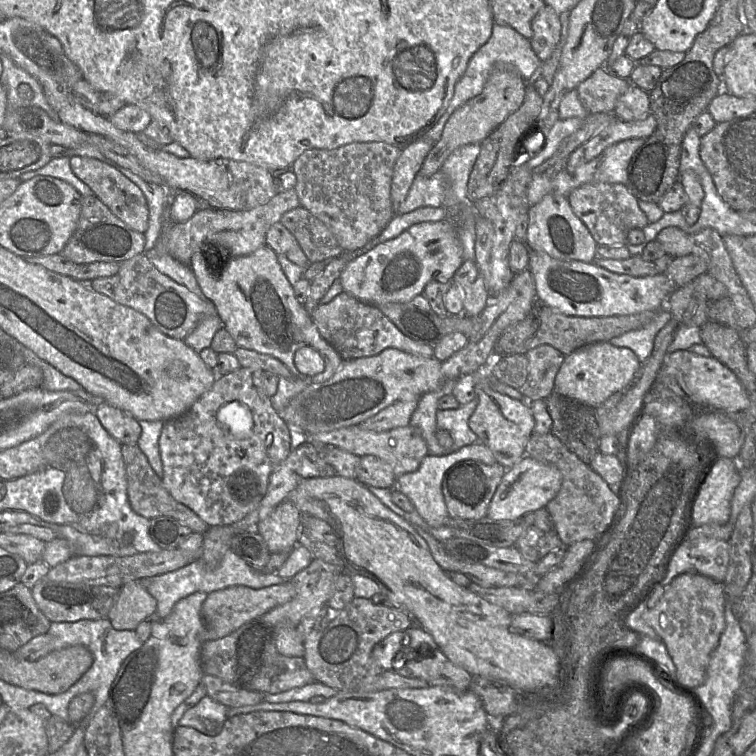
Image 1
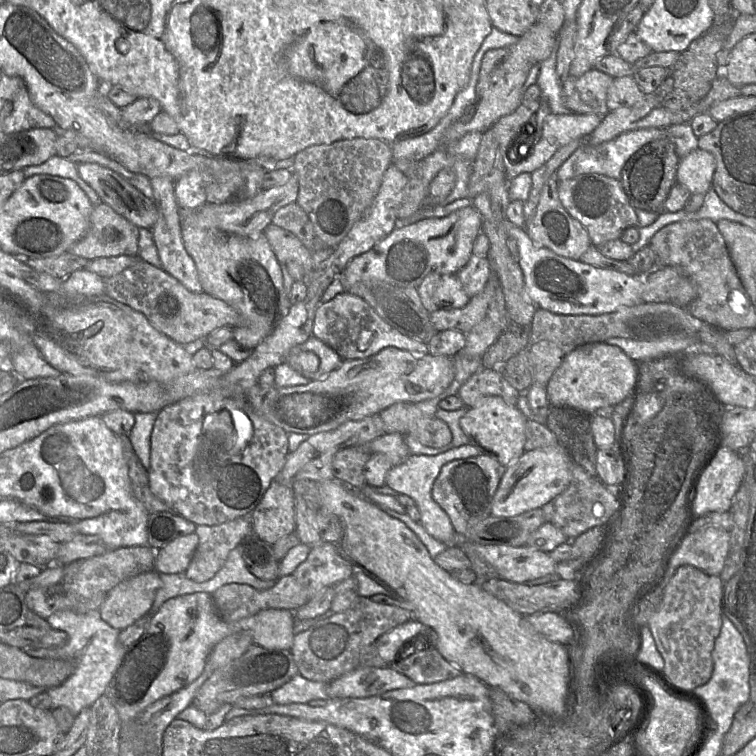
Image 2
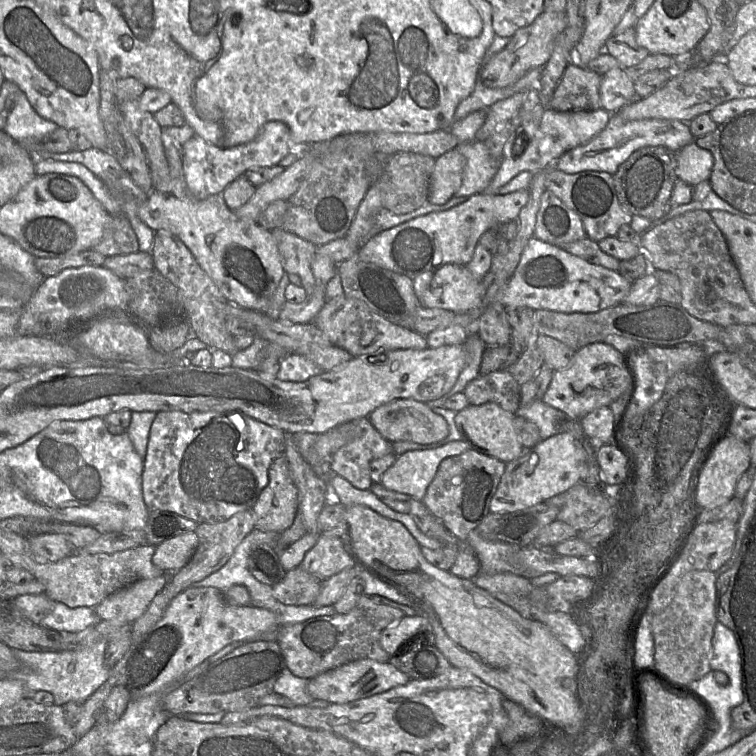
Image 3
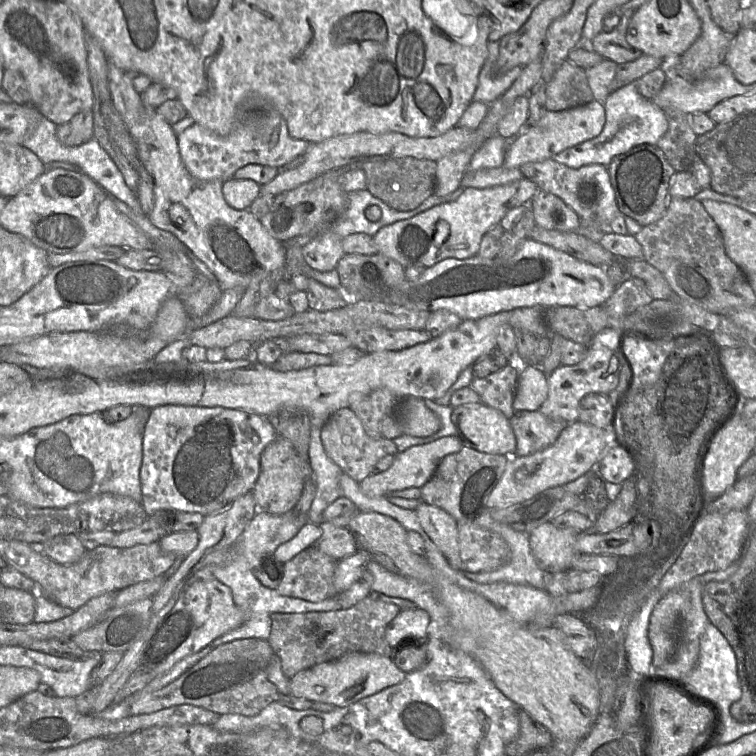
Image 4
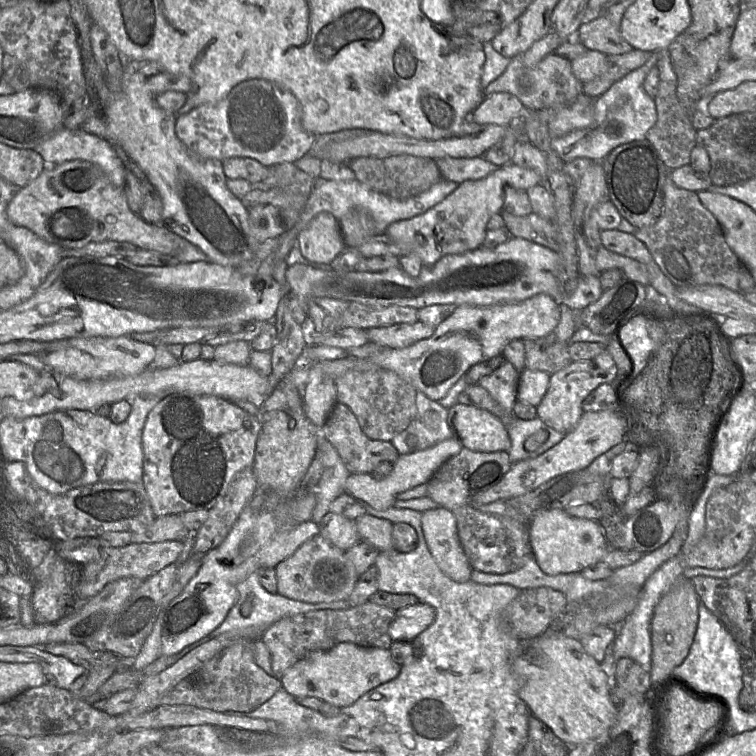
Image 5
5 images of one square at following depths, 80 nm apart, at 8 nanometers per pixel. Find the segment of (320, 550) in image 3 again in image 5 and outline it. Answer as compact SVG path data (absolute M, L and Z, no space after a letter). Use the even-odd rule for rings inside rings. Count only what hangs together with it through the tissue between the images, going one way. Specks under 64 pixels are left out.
M328 512L319 523L319 528L323 538L343 551L360 541L355 521L336 513Z

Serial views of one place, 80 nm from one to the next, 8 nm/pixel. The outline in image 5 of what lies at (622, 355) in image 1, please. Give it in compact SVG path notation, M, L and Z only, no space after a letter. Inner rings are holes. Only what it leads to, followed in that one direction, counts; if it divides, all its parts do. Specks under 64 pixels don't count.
M607 350L592 359L572 362L550 375L547 392L536 407L537 416L547 426L567 434L577 425L584 413L582 408L584 399L601 384L610 383L615 386L616 377L617 366Z

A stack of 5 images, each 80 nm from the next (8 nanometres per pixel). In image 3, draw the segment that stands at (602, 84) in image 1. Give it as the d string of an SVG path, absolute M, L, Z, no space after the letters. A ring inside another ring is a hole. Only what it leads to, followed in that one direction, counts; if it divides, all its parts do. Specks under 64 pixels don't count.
M569 63L549 101L549 108L560 112L592 111L601 107L602 75Z

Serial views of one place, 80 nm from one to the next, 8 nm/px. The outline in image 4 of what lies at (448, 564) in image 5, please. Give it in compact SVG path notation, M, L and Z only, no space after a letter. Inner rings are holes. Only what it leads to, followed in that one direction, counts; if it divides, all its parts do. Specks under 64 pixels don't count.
M424 502L418 505L415 512L421 527L436 544L449 565L455 570L461 570L456 520L445 510Z

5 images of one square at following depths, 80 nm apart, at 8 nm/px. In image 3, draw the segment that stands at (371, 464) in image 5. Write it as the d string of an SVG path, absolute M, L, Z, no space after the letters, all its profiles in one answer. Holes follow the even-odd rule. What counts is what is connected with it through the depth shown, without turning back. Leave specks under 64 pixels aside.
M358 418L338 425L347 443L333 456L332 471L354 487L368 490L372 486L370 463L393 452L392 443L383 438L369 421Z

